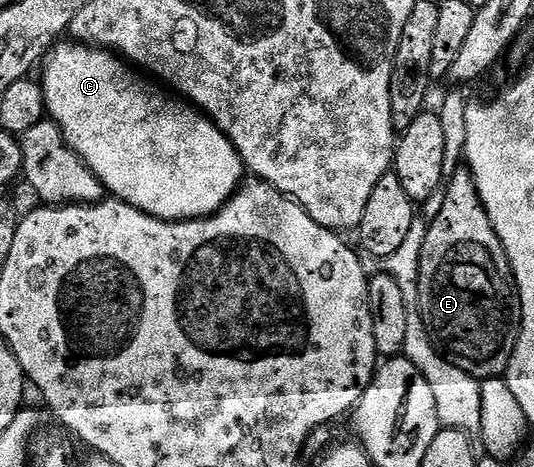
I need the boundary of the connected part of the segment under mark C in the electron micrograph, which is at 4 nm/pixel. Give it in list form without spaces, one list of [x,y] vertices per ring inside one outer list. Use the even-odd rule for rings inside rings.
[[[65,40],[49,51],[43,69],[48,117],[116,201],[131,204],[152,218],[183,222],[216,214],[242,185],[241,177],[246,177],[247,171],[225,133],[196,106],[166,92],[160,85],[152,86],[148,77],[140,78],[140,73],[118,55],[92,44]]]

